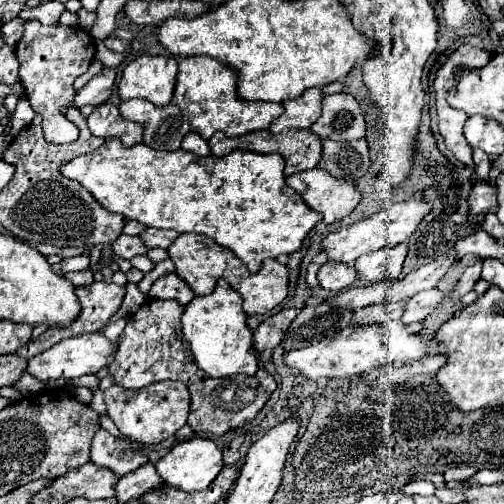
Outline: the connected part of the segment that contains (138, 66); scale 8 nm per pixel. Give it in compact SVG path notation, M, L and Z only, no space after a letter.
M140 55L134 61L130 61L124 71L122 77L118 81L118 95L120 101L126 99L146 99L154 105L168 105L172 101L172 93L174 93L174 81L176 81L176 73L178 73L178 61L174 57L164 57L164 55Z

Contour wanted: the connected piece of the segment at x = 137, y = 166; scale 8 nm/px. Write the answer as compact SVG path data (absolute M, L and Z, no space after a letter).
M108 137L96 151L60 167L64 177L78 181L104 209L156 229L202 233L230 249L252 273L264 259L300 249L302 239L322 219L302 199L286 191L282 171L280 155L232 151L220 159L196 157L182 149L156 151L144 143L122 147L116 137Z

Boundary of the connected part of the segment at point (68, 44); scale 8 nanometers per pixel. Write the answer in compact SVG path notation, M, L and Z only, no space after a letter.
M28 19L20 43L16 43L16 57L20 63L20 83L26 89L28 101L36 113L42 115L42 131L50 143L72 143L78 137L78 129L70 123L62 109L72 105L76 95L72 83L78 75L86 73L96 57L96 45L86 29L66 25L42 25L38 19Z

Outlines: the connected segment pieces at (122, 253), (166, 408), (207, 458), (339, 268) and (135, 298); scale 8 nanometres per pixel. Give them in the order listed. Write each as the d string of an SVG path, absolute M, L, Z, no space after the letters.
M120 235L116 239L116 243L112 243L112 249L116 253L116 257L120 259L132 259L136 255L144 255L148 249L142 245L140 237L130 237L130 235Z
M160 381L138 391L112 385L104 391L104 403L110 419L120 429L120 433L142 445L156 445L172 437L180 427L186 425L190 409L190 393L180 381Z
M194 437L188 441L182 441L178 445L174 445L158 463L156 463L156 471L158 475L164 479L166 485L182 489L182 491L202 491L206 489L214 477L220 473L222 469L222 451L220 447L208 439L208 437Z
M328 261L320 267L318 281L324 289L328 289L328 291L334 289L332 293L340 293L356 281L356 271L354 271L354 267L348 267L344 263Z
M127 283L126 291L120 310L109 320L108 325L122 317L135 313L142 303L146 302L146 295L139 291L137 285Z

